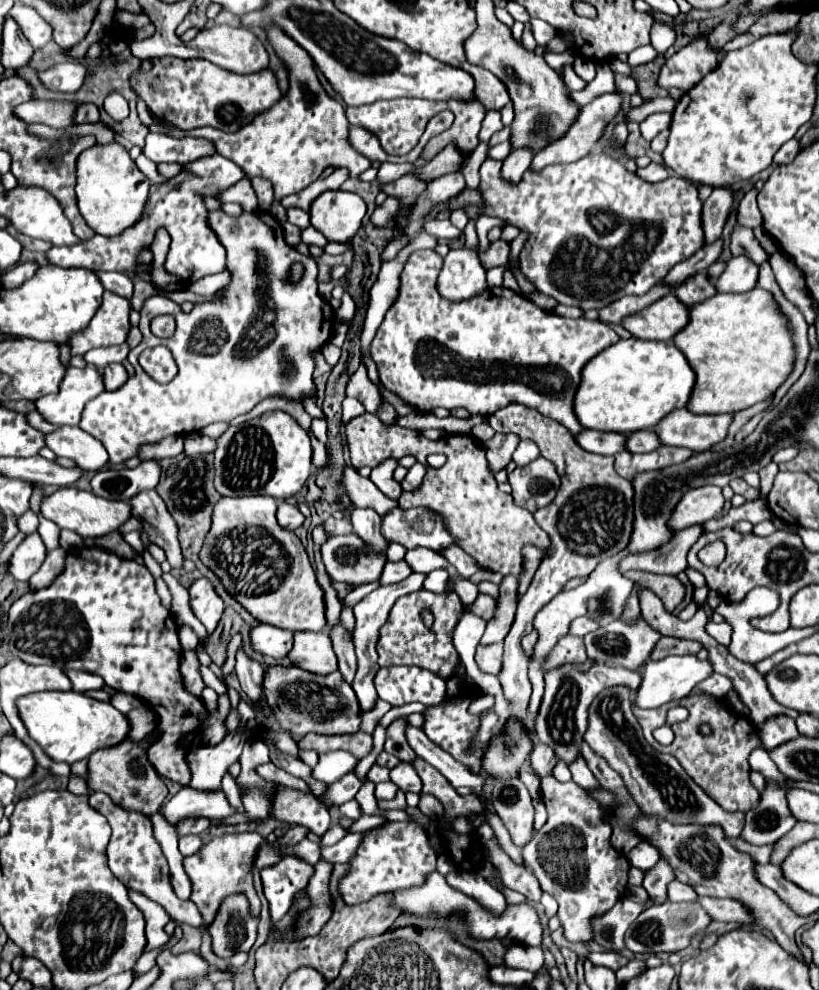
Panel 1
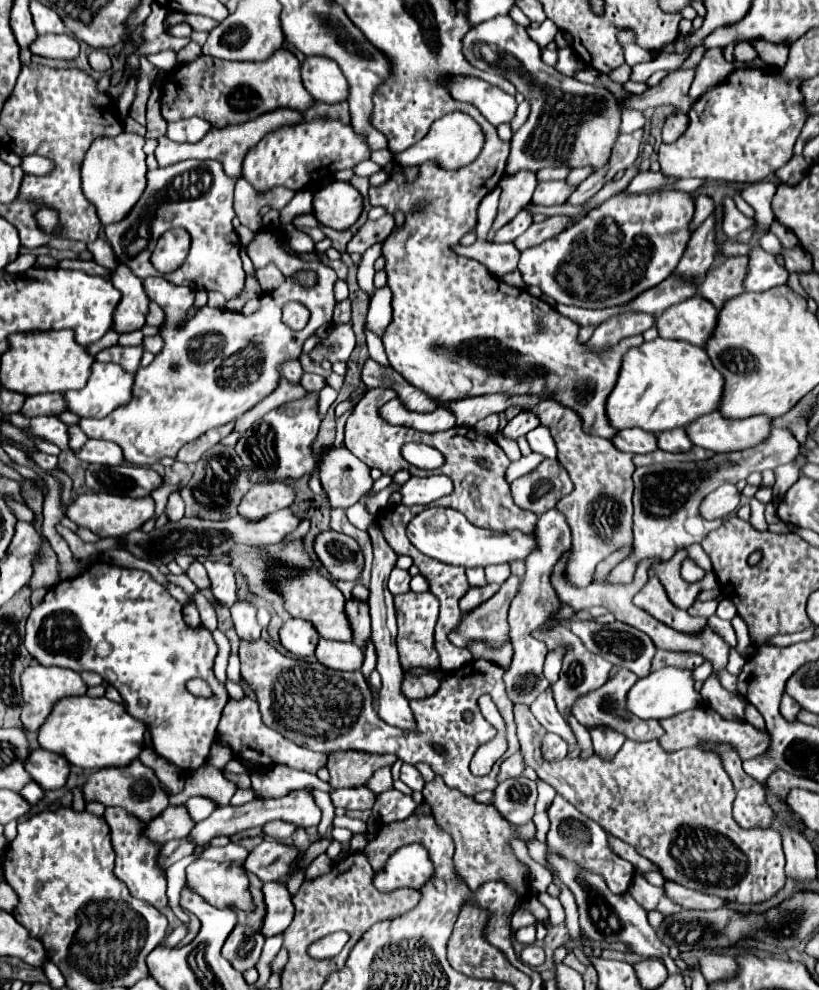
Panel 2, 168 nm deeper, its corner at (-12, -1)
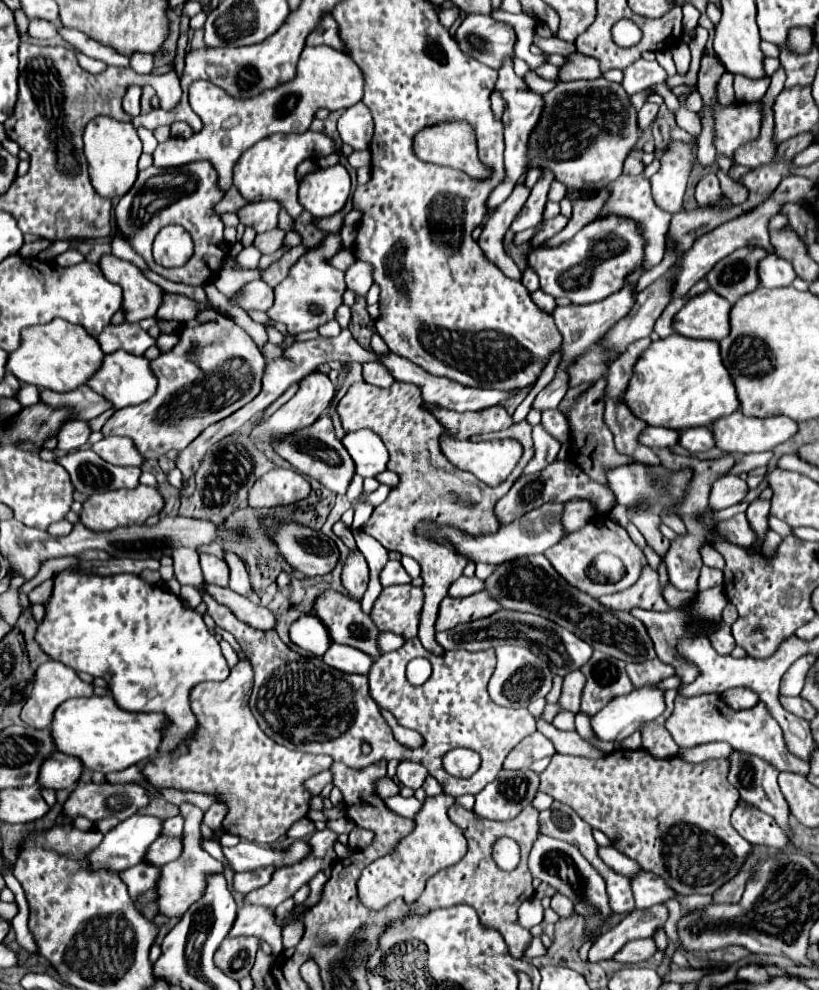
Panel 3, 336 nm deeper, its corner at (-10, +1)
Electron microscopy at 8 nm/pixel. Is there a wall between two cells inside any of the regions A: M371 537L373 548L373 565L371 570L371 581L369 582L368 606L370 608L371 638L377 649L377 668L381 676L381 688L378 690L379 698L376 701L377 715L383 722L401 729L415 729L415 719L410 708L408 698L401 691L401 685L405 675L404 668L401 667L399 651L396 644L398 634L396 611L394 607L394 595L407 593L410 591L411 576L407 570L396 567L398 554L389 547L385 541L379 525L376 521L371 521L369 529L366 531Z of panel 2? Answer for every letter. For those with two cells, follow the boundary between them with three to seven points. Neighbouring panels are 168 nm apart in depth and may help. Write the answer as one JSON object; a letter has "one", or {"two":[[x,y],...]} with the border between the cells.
{"A":{"two":[[396,567],[387,576],[387,589],[394,594]]}}

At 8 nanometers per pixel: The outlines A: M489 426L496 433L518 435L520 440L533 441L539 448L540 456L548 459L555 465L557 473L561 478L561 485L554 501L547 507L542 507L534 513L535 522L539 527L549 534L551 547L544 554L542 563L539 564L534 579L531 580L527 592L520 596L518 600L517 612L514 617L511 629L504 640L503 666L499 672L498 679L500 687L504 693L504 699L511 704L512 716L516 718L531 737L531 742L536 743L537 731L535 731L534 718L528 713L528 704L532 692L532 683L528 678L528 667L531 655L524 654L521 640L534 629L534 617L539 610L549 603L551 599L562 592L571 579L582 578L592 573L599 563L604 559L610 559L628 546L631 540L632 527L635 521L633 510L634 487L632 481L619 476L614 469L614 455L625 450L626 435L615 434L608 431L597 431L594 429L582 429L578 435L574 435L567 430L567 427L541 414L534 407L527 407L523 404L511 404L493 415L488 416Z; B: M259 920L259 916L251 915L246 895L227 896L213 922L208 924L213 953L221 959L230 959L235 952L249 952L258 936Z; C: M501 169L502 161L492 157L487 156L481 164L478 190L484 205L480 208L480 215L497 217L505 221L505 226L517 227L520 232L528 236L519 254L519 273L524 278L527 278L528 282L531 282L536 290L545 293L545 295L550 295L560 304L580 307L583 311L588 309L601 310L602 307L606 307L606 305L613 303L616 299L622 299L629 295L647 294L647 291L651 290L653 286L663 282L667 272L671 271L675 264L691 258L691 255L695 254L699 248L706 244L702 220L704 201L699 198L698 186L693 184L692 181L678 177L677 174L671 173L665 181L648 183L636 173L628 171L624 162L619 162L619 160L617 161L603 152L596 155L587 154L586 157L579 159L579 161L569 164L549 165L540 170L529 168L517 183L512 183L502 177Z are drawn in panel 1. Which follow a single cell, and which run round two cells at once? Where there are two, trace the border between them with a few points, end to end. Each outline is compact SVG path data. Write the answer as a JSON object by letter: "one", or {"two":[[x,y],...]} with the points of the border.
{"A":{"two":[[574,436],[574,440],[585,450],[613,456]]},"B":"one","C":"one"}

